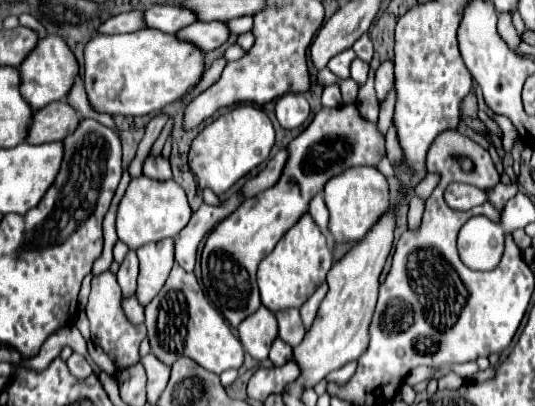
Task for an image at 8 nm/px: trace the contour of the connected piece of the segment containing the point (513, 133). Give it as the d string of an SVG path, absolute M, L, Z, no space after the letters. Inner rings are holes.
M495 116L495 122L501 126L501 130L503 130L503 148L505 150L511 150L511 146L513 146L513 142L517 140L517 130L515 130L515 126L509 122L509 118L505 118L505 116Z

